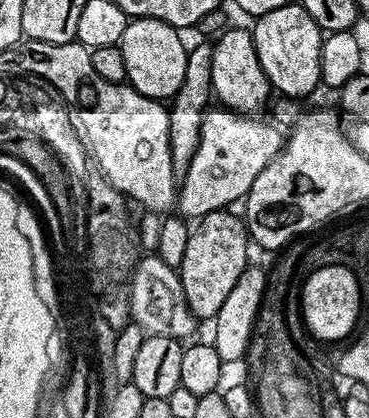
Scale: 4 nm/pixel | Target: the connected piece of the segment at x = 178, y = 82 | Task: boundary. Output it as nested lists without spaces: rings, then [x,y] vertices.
[[[130,18],[127,29],[123,29],[120,49],[127,65],[127,83],[148,99],[172,100],[183,85],[189,52],[181,40],[182,32],[158,19]]]

